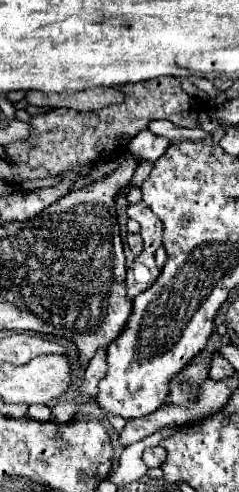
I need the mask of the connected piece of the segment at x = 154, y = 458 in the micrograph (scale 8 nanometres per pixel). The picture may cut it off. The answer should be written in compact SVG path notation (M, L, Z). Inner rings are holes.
M150 447L150 449L144 449L144 453L142 453L142 459L148 467L160 467L164 457L166 457L166 453L162 447Z

